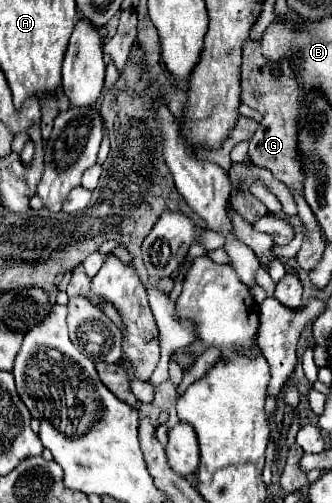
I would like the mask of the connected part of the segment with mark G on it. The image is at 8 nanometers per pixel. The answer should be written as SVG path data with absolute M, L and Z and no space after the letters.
M247 38L243 50L243 66L241 66L241 102L263 114L263 122L259 124L253 138L249 140L249 156L259 168L271 170L275 178L287 184L291 194L297 194L303 188L303 162L297 142L299 98L301 98L301 90L291 68L285 64L281 66L279 76L271 76L269 62L261 54L259 40Z

